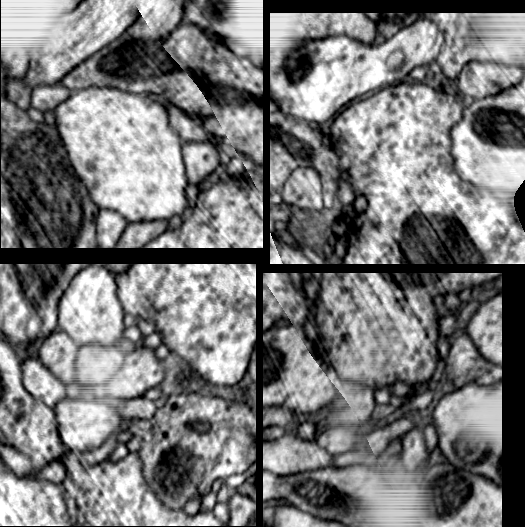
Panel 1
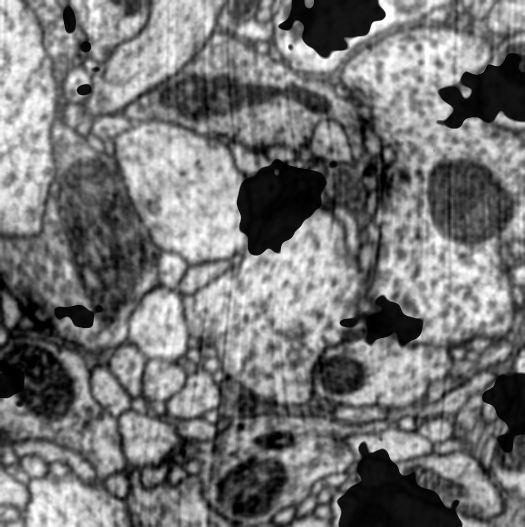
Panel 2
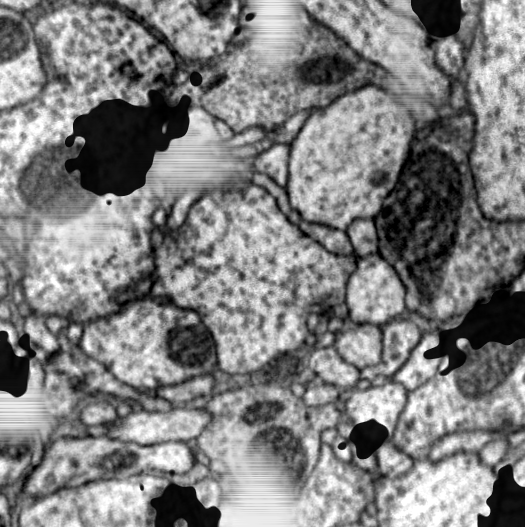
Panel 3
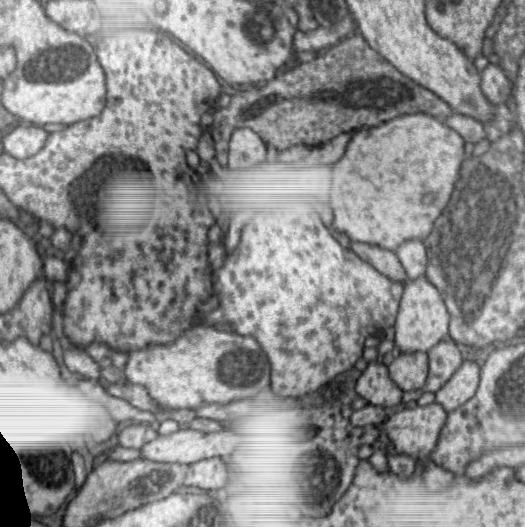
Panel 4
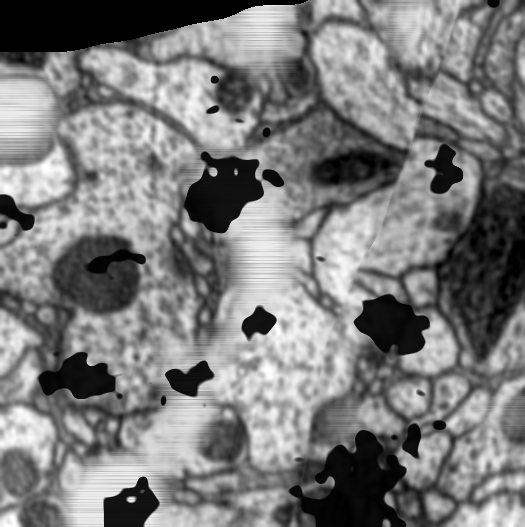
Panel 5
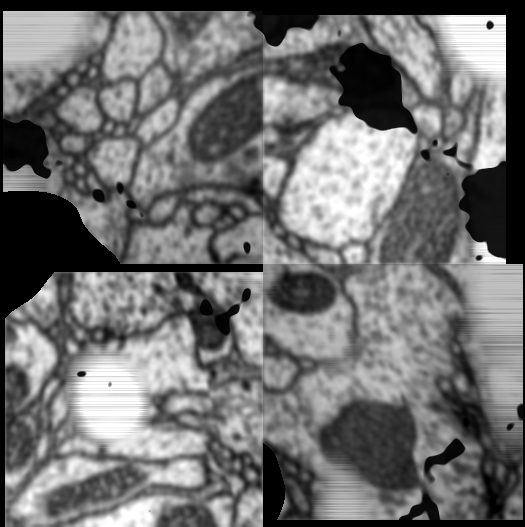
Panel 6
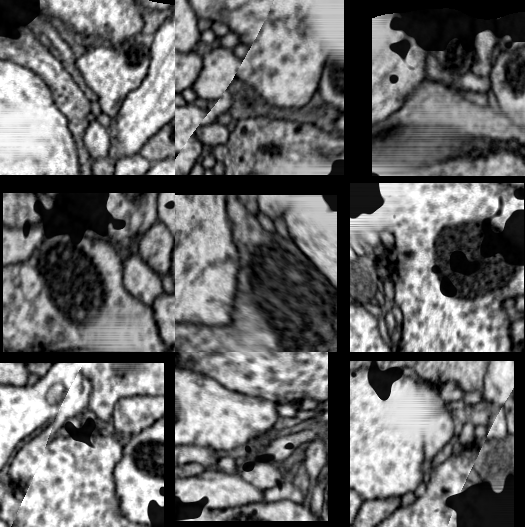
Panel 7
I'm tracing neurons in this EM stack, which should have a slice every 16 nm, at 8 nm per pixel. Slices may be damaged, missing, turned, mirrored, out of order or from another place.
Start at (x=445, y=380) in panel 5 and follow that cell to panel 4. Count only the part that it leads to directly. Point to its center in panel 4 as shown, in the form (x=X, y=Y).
(x=445, y=360)

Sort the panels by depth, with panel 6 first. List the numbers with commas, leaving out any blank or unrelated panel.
6, 7, 1, 2, 4, 5, 3

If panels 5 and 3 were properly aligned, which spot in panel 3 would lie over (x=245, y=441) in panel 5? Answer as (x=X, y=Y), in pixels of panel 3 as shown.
(x=212, y=345)

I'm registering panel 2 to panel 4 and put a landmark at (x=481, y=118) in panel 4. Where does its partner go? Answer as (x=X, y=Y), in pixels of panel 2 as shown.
(x=92, y=116)

